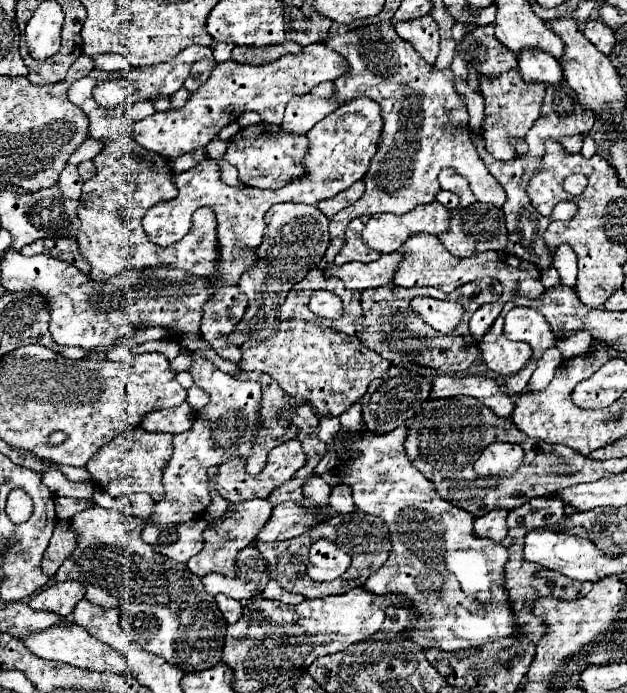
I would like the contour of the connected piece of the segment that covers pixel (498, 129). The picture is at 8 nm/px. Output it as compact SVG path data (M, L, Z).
M508 70L496 78L484 76L480 78L480 92L486 100L486 114L482 120L482 138L486 142L486 150L496 158L496 160L512 160L514 156L514 146L510 140L514 138L524 138L524 134L534 126L536 118L540 118L540 108L544 100L544 84L526 84L518 70Z

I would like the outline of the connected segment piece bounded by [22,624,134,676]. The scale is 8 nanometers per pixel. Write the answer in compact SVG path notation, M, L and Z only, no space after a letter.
M68 624L68 626L52 626L40 634L34 634L34 636L28 636L22 640L24 646L34 652L36 656L40 658L46 658L46 660L58 660L58 662L66 662L70 666L76 666L76 668L82 668L82 670L96 670L96 672L116 672L116 674L124 674L124 676L134 676L132 668L126 664L128 660L112 650L108 644L104 642L98 642L92 634L88 634L84 628L76 626L76 624Z

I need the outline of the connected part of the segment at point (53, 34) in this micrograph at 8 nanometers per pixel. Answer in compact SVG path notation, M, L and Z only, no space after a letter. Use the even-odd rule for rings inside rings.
M42 2L26 26L26 44L32 58L40 62L50 58L60 48L60 19L64 19L62 8L57 4L56 10L50 10L48 2Z

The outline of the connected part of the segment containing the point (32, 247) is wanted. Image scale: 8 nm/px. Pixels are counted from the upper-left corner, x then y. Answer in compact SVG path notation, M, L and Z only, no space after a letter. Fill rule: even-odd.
M42 238L42 240L36 240L36 242L28 244L28 246L24 246L20 252L24 256L48 254L48 256L52 256L56 260L64 260L64 262L76 266L84 274L90 274L90 270L92 270L88 266L86 258L80 254L76 238Z

